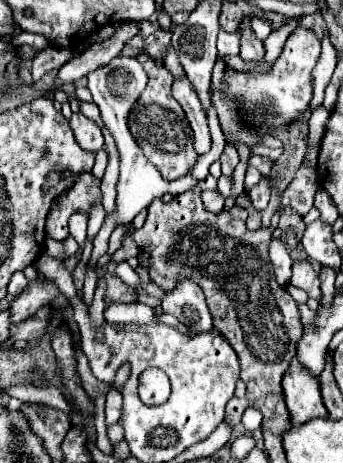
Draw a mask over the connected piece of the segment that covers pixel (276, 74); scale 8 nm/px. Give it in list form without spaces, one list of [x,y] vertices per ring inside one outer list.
[[[296,28],[288,36],[284,50],[272,70],[264,74],[242,74],[226,70],[226,88],[230,94],[240,96],[242,114],[250,124],[260,126],[264,130],[290,126],[308,110],[308,104],[312,100],[312,68],[316,66],[318,58],[320,40],[316,38],[316,34],[312,30]]]

